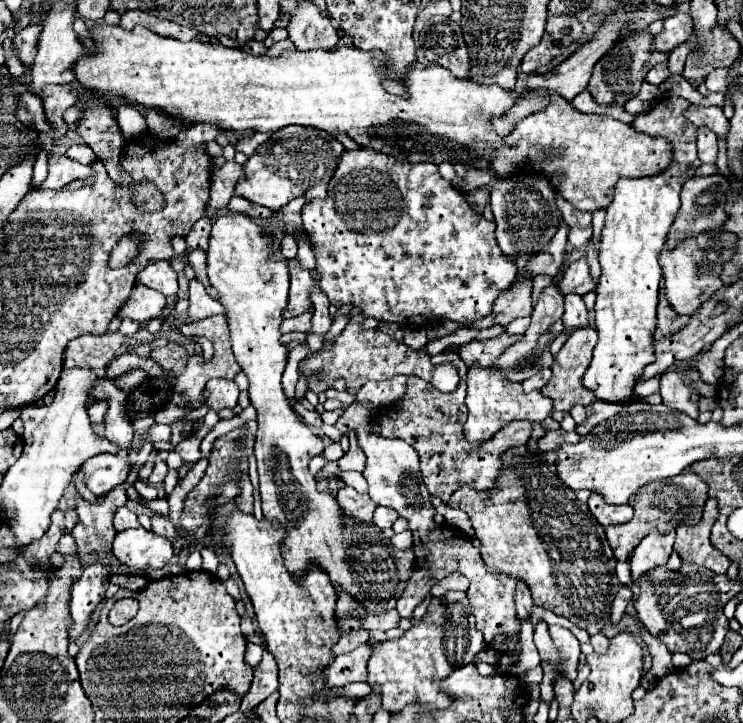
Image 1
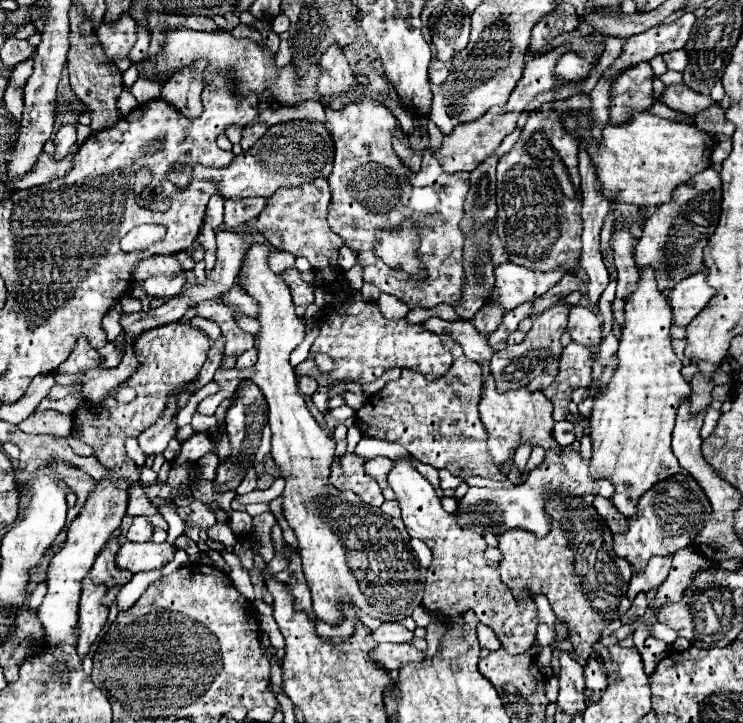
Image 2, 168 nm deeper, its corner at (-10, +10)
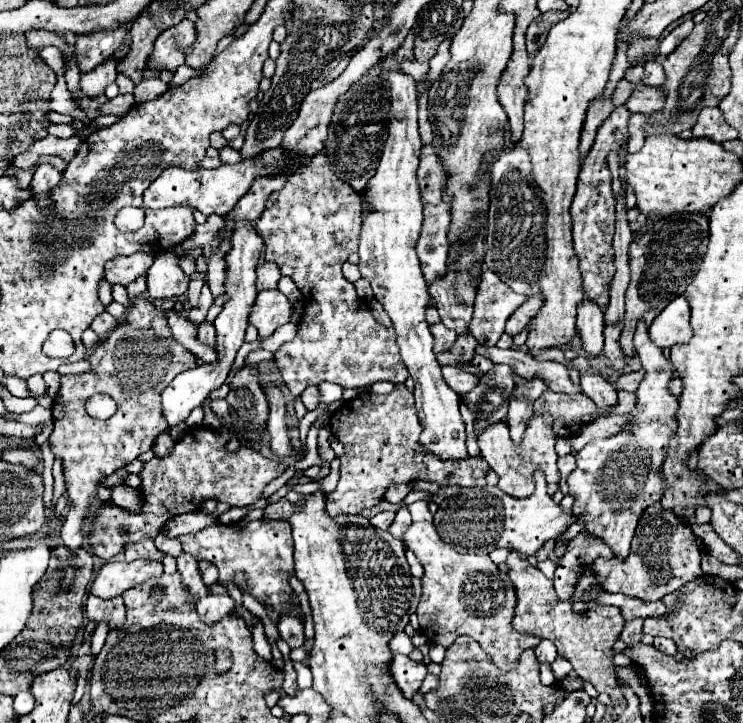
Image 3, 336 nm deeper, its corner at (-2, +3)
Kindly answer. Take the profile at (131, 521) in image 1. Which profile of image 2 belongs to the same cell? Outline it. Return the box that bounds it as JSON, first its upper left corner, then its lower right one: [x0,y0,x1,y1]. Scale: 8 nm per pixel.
[126,517,154,543]

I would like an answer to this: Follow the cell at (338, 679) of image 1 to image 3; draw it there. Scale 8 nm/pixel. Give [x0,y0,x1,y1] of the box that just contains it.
[388,654,426,698]

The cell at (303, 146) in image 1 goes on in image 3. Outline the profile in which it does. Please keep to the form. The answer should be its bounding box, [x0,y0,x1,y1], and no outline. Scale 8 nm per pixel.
[144,146,308,216]

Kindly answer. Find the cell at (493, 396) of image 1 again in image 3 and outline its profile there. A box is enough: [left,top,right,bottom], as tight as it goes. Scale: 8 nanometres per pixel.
[478,414,560,496]

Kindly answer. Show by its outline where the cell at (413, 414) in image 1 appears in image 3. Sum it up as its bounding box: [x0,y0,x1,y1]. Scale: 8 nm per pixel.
[326,384,498,516]

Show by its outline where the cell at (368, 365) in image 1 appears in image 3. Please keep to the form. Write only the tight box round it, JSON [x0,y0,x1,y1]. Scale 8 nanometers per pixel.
[256,154,408,396]

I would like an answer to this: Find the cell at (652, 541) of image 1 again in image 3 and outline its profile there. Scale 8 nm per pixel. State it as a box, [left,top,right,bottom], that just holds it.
[602,594,666,620]

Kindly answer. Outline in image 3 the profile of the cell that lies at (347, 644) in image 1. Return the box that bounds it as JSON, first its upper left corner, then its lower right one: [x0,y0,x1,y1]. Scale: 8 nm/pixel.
[390,632,414,654]

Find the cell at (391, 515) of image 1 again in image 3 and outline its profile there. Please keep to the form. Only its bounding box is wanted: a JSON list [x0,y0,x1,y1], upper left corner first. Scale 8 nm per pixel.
[370,512,396,530]

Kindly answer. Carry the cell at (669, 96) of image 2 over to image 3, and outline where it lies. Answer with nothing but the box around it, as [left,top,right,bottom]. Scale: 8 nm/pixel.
[628,84,666,112]

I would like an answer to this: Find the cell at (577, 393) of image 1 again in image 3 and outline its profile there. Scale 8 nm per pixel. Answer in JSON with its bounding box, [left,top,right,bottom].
[534,390,596,436]

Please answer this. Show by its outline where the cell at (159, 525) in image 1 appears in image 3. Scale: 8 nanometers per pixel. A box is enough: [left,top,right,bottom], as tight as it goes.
[176,552,208,596]

